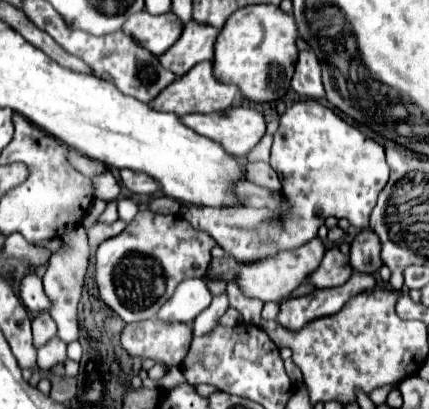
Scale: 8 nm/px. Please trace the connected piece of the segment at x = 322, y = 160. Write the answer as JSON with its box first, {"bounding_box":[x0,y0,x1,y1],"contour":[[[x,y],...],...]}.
{"bounding_box":[181,100,389,264],"contour":[[[305,100],[293,104],[283,116],[279,130],[275,132],[275,142],[271,148],[271,166],[281,178],[281,194],[289,204],[285,216],[277,216],[269,208],[245,208],[245,206],[183,206],[181,216],[191,222],[197,230],[207,230],[225,254],[233,256],[241,264],[257,262],[267,256],[275,256],[283,250],[293,250],[303,246],[307,240],[317,236],[319,226],[323,226],[327,216],[347,218],[357,228],[369,226],[371,210],[375,208],[377,196],[387,184],[389,166],[385,162],[385,150],[371,138],[363,136],[357,128],[343,122],[331,108],[319,104],[317,100]]]}

